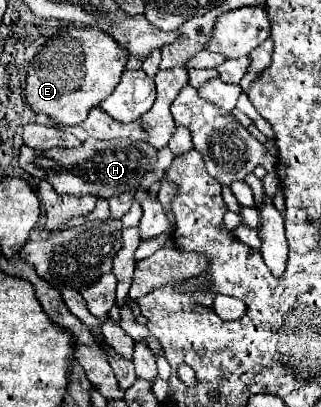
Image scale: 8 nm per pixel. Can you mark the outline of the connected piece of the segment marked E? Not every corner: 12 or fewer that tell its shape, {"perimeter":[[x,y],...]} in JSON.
{"perimeter":[[69,25],[35,53],[25,99],[85,121],[121,79],[125,49]]}

